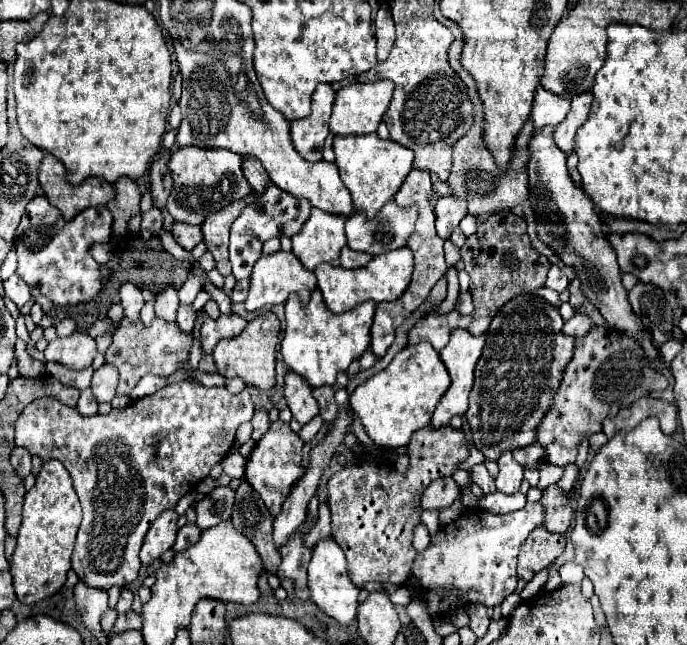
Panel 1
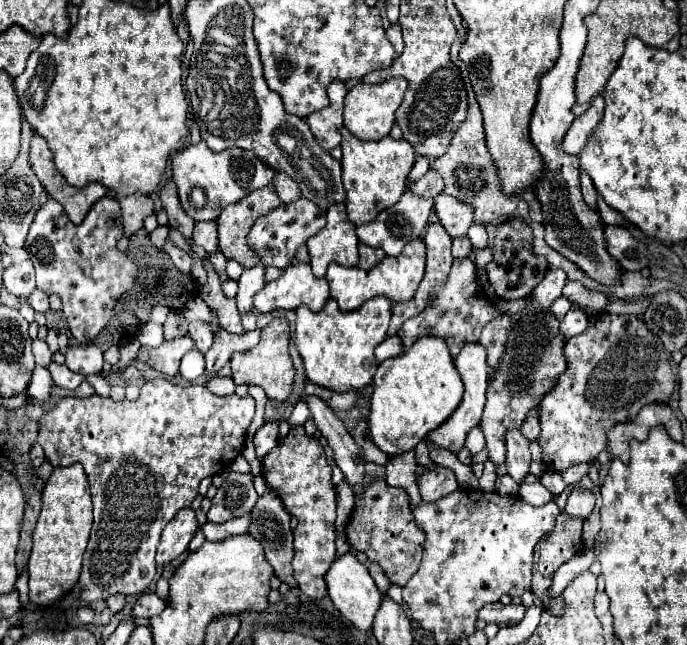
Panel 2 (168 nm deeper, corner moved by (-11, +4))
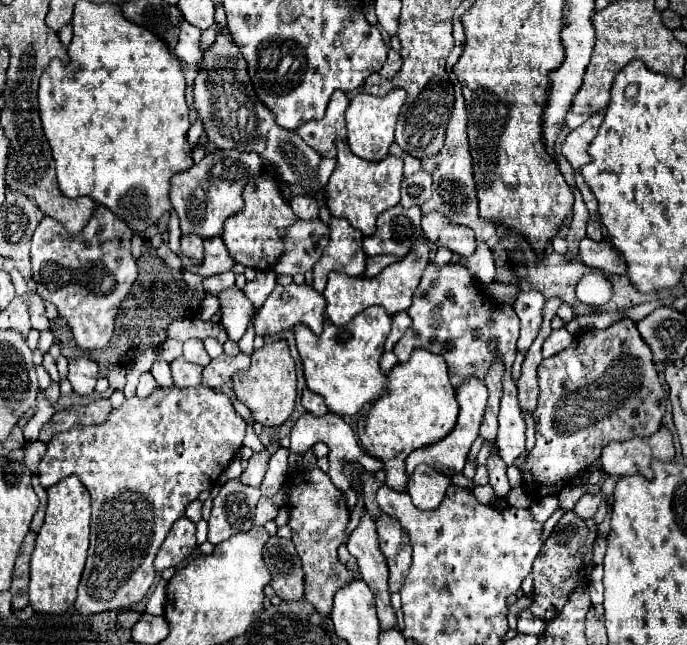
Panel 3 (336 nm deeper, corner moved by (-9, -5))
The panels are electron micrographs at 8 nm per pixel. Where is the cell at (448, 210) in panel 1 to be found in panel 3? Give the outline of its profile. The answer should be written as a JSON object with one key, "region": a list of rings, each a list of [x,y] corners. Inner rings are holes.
{"region":[[[428,212],[422,216],[424,236],[438,246],[446,246],[460,256],[472,256],[476,250],[474,232],[468,226],[454,224],[442,212]]]}

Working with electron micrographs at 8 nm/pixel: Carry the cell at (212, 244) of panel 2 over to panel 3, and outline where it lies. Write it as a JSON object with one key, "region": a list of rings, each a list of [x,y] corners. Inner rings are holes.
{"region":[[[214,236],[214,238],[204,240],[204,264],[200,267],[187,267],[185,269],[206,278],[212,276],[212,274],[228,272],[232,268],[232,264],[234,264],[234,260],[226,252],[222,238]]]}

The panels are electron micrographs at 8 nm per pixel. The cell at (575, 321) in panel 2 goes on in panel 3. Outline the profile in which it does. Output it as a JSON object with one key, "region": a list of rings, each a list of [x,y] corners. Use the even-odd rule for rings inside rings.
{"region":[[[566,328],[554,330],[554,332],[548,336],[548,340],[544,342],[544,346],[542,346],[542,356],[544,356],[544,358],[550,358],[550,356],[558,354],[560,350],[568,348],[568,346],[572,344],[572,340],[574,340],[574,336],[572,336]]]}

